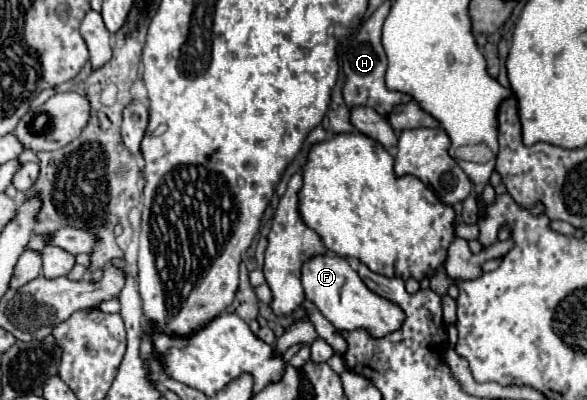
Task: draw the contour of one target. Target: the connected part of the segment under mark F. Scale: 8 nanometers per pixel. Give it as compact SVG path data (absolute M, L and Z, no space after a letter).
M318 254L312 256L302 264L302 286L304 294L310 302L318 306L318 310L338 328L338 330L354 330L354 328L366 328L372 336L386 336L388 332L400 328L404 314L402 310L372 294L366 284L360 280L360 276L350 268L346 258L334 256L334 254Z

